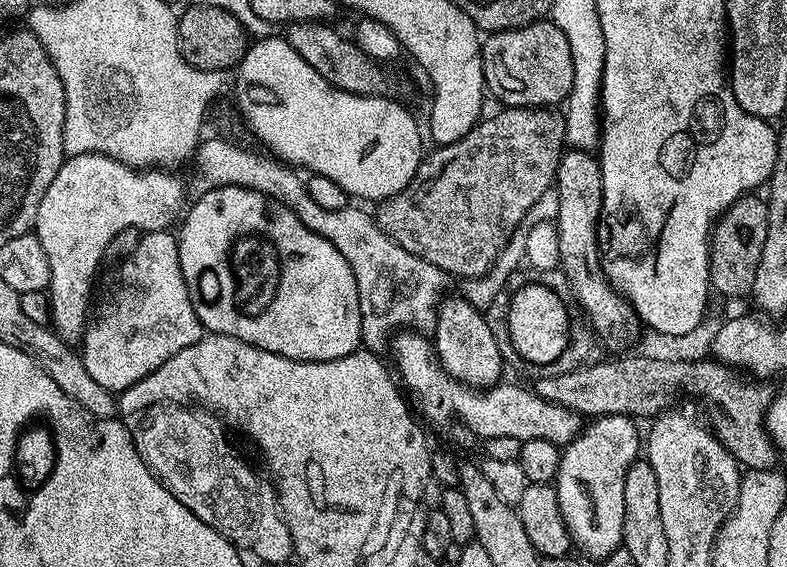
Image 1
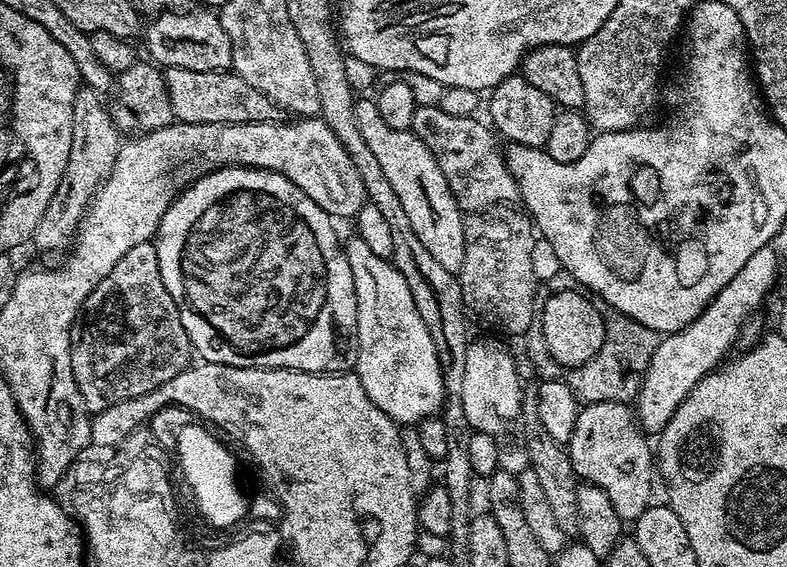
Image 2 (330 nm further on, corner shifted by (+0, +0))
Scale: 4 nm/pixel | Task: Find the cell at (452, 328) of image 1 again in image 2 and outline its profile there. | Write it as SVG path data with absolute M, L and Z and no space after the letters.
M357 99L354 118L358 118L358 130L362 130L366 146L370 146L374 158L378 158L378 166L382 166L382 174L386 174L394 194L398 194L418 239L443 268L460 273L462 262L466 258L465 213L460 211L450 186L446 186L446 178L442 175L434 154L430 154L422 138L418 138L410 130L394 130L394 126L386 126L382 114L378 114L375 99Z

